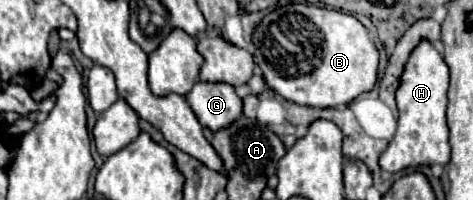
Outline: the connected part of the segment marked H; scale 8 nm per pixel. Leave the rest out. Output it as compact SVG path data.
M422 39L410 53L400 75L400 85L396 91L396 103L400 111L398 131L394 139L388 143L388 149L380 155L380 167L384 171L394 173L412 165L448 163L450 145L446 123L446 105L448 105L446 91L448 91L448 65L436 51L436 47L428 39Z

